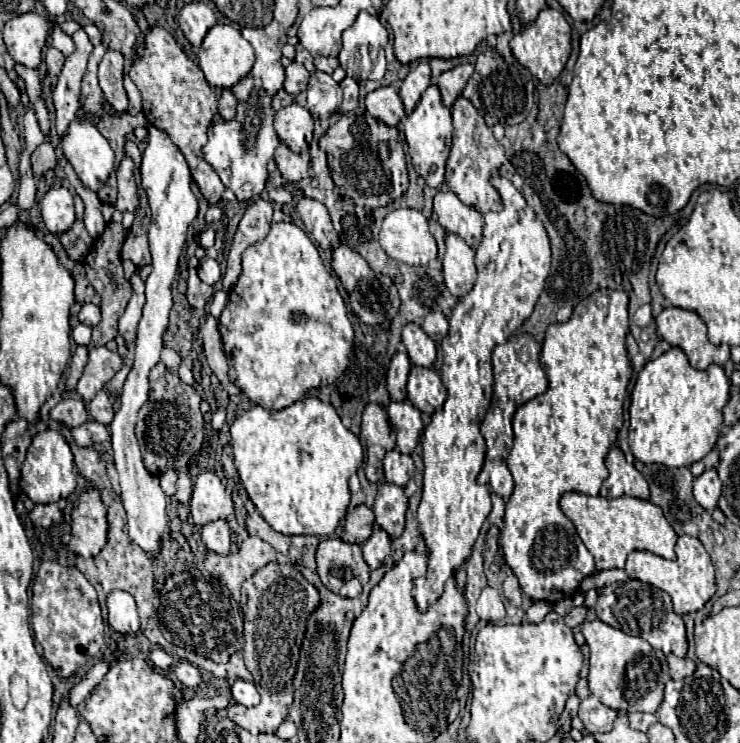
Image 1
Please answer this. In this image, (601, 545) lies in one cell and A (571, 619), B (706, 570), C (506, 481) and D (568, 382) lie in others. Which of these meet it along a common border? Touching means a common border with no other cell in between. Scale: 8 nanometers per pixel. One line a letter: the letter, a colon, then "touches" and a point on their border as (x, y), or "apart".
A: apart
B: touches (653, 553)
C: apart
D: touches (573, 523)

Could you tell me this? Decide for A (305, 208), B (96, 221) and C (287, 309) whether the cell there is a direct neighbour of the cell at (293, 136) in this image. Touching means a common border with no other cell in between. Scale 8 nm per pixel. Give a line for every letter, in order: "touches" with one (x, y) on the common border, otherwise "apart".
A: apart
B: apart
C: apart

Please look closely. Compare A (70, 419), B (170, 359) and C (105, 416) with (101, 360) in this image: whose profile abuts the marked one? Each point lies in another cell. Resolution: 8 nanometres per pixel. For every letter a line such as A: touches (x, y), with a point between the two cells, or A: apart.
A: touches (80, 397)
B: apart
C: touches (95, 393)

